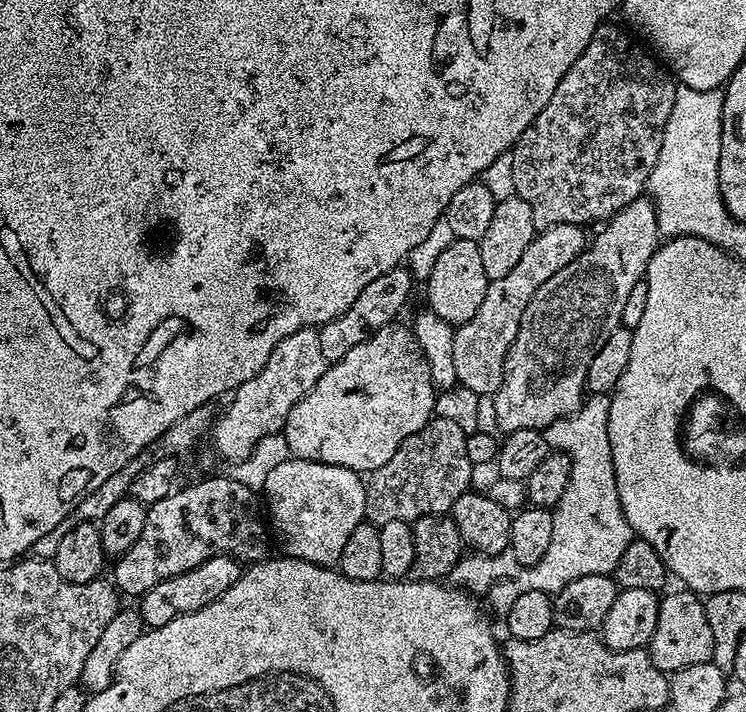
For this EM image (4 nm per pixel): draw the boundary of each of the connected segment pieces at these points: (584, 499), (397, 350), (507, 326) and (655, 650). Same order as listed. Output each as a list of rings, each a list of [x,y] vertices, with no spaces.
[[[608,394],[589,395],[578,411],[550,422],[550,426],[543,429],[549,449],[565,452],[572,459],[572,469],[570,482],[566,482],[566,494],[562,494],[552,512],[554,534],[550,537],[550,550],[542,554],[542,562],[527,565],[507,555],[485,558],[479,554],[468,554],[454,566],[451,583],[469,593],[488,596],[489,606],[500,618],[507,617],[514,598],[526,594],[526,590],[555,594],[562,590],[562,586],[570,586],[574,578],[586,578],[586,574],[606,576],[615,573],[618,558],[626,554],[626,546],[630,546],[634,533],[624,517],[618,498],[618,482],[614,478],[608,429],[611,401],[612,397]]]
[[[393,322],[382,326],[371,333],[350,354],[342,359],[329,363],[328,368],[314,382],[311,390],[290,410],[284,423],[283,435],[288,443],[288,451],[295,459],[313,460],[330,466],[342,466],[361,474],[370,474],[390,458],[394,458],[394,450],[410,438],[428,421],[433,419],[436,408],[438,389],[432,380],[430,366],[422,354],[422,350],[411,327]]]
[[[559,224],[553,228],[543,229],[526,246],[526,254],[518,261],[518,266],[506,274],[506,278],[491,281],[486,290],[486,298],[482,298],[482,306],[478,306],[478,314],[470,318],[470,322],[459,325],[455,329],[454,338],[454,374],[457,385],[472,392],[473,397],[495,397],[502,386],[506,354],[518,334],[518,326],[522,322],[522,314],[534,298],[534,294],[558,270],[570,266],[574,258],[584,253],[586,247],[585,229],[578,224]]]
[[[691,590],[679,591],[660,596],[658,626],[654,626],[654,638],[650,645],[654,666],[665,674],[684,670],[686,666],[707,664],[714,654],[714,634],[710,630],[710,621],[706,619],[704,600]]]

